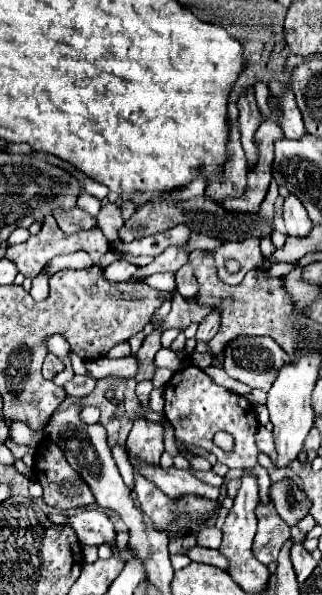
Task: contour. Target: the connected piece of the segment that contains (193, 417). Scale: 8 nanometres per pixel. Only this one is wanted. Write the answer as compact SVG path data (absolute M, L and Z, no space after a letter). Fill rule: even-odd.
M185 367L179 369L169 383L163 389L165 395L165 417L175 429L175 435L187 443L197 445L213 455L217 455L219 463L225 463L229 469L243 469L253 467L257 463L257 447L255 447L255 431L259 427L255 407L243 397L237 395L221 385L217 385L207 373L203 373L199 367ZM217 431L225 431L233 437L233 449L223 451L217 445L213 445L213 435Z

